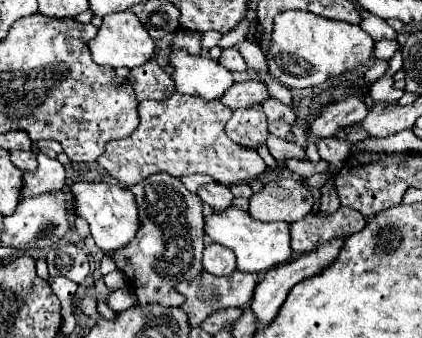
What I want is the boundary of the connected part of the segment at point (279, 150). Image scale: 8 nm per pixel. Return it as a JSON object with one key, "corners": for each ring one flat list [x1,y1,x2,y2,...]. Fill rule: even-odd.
{"corners":[[269,135,267,137,267,147,271,151,271,155,277,159,279,163,279,169,285,167,285,157,295,157,295,159,305,159,305,149,295,145,295,143,289,143,285,139,279,139,279,137,273,137]]}

